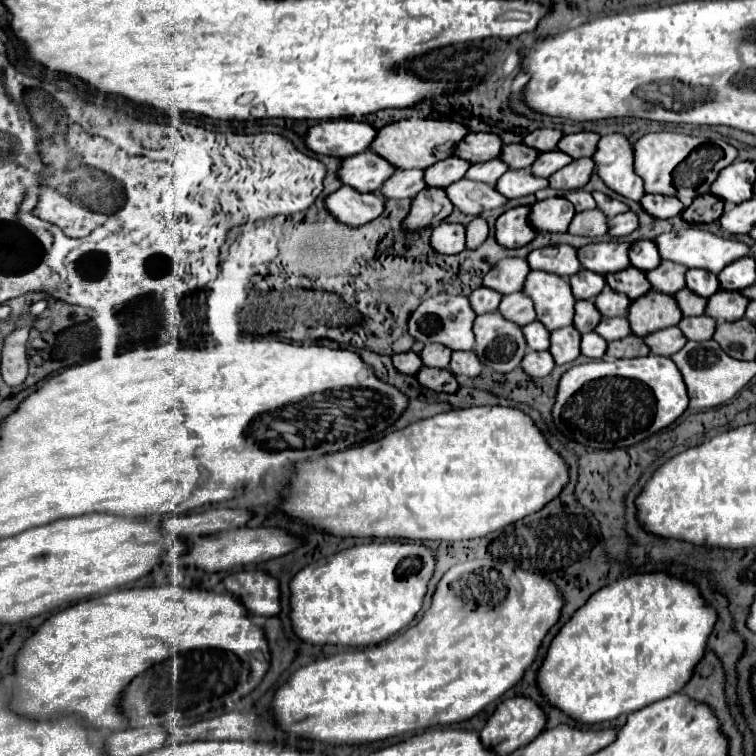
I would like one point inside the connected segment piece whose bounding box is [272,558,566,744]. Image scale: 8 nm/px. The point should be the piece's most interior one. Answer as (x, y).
(486, 624)

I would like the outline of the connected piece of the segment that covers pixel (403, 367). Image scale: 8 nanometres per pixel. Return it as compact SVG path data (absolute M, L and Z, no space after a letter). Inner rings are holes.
M400 352L392 356L392 362L396 366L396 370L400 370L402 374L416 374L420 370L420 354L418 352Z

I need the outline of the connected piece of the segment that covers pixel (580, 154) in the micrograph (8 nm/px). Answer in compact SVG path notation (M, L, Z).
M596 132L568 134L558 142L558 150L566 152L574 160L578 160L578 158L584 158L584 156L594 156L598 140L600 140L600 134L596 134Z

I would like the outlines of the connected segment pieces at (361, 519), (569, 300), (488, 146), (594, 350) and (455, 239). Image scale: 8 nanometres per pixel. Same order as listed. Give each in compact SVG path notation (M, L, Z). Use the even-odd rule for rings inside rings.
M472 406L472 408L464 408L464 410L436 414L432 418L414 422L414 424L406 426L404 430L387 433L382 439L373 440L370 444L364 444L360 448L348 448L342 452L314 458L314 460L296 462L294 468L296 468L296 476L286 492L284 504L280 506L286 514L296 516L298 520L302 520L310 526L320 526L322 530L336 534L336 536L382 536L382 538L410 538L410 540L428 538L428 540L450 540L452 542L452 540L468 540L468 538L488 536L490 532L502 530L532 512L540 512L540 508L544 508L544 504L558 498L560 492L570 482L568 462L548 444L544 432L536 426L536 422L524 410L512 408L512 406Z
M534 270L528 274L522 292L534 300L538 320L550 332L572 324L576 298L572 296L568 280L550 272Z
M470 132L456 148L456 156L476 164L498 158L502 152L502 138L498 134L476 134Z
M588 332L582 336L582 354L590 356L590 358L602 358L606 354L606 346L608 342L602 336L596 336L596 332Z
M442 222L432 230L432 248L440 254L458 254L466 250L466 228L462 224Z

